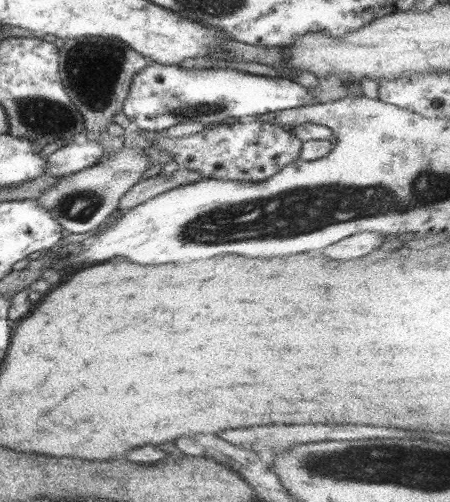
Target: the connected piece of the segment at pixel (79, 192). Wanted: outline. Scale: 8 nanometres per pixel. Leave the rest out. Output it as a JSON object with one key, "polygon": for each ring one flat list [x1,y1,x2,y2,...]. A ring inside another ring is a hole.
{"polygon":[[122,145,120,150,104,155,97,165,74,174,59,176,58,181,52,187,44,189,35,201,52,214,52,218,63,230,72,234,94,231,108,220,108,216,117,212,118,200,134,184,140,182,148,166,150,166,150,157,144,153,144,149]]}

